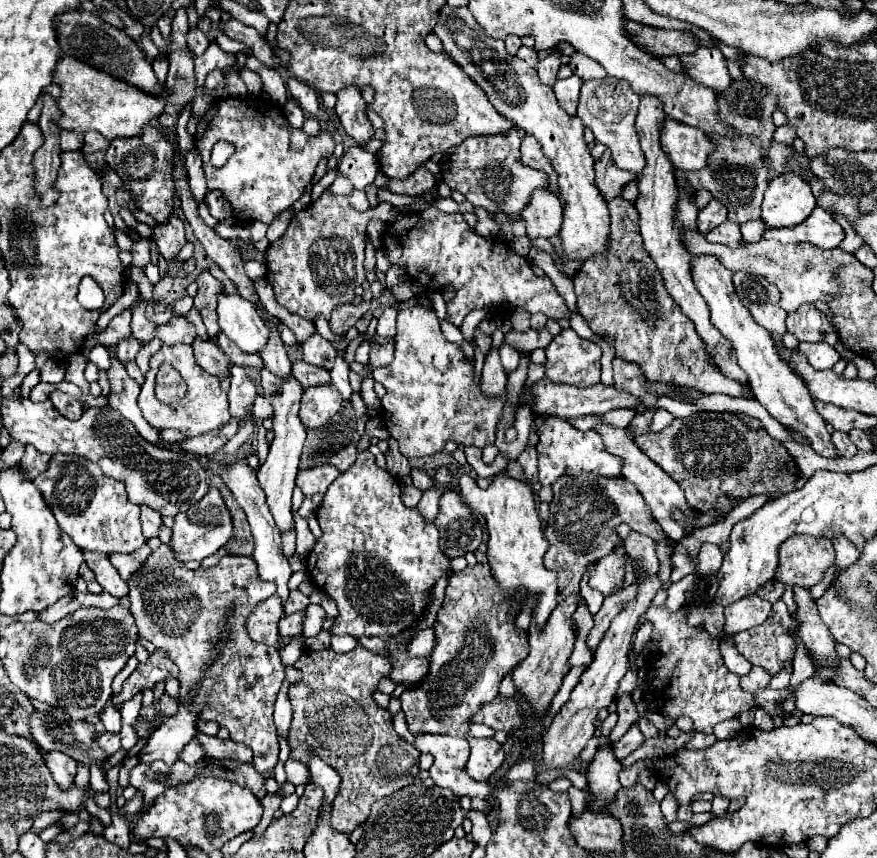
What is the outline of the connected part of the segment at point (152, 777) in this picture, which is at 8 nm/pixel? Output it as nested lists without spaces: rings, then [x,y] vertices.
[[[156,760],[154,764],[138,764],[132,768],[130,784],[144,794],[142,806],[150,806],[168,788],[186,784],[196,776],[200,776],[200,762],[188,766],[186,762],[178,760],[176,764],[168,766],[164,760]]]

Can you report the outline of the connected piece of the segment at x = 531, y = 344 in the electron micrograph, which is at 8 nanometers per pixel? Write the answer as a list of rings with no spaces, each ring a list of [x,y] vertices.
[[[548,320],[546,322],[546,326],[544,328],[540,328],[540,330],[526,330],[526,332],[518,332],[516,330],[510,330],[510,332],[506,332],[506,336],[504,336],[504,342],[508,344],[508,346],[512,346],[514,350],[518,350],[518,352],[532,352],[532,350],[536,350],[536,348],[546,348],[548,344],[550,344],[550,340],[552,340],[552,336],[554,334],[558,334],[562,328],[560,328],[560,324],[558,324],[558,320]]]

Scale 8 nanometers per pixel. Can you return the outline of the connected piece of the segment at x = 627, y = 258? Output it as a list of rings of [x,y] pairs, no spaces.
[[[624,198],[610,204],[610,248],[606,256],[586,260],[574,274],[578,310],[596,334],[608,334],[616,342],[616,356],[636,362],[642,374],[656,382],[672,382],[694,388],[704,394],[728,394],[736,398],[754,398],[750,386],[722,374],[706,350],[690,318],[682,314],[674,298],[666,292],[662,274],[642,244],[638,230],[638,210]]]

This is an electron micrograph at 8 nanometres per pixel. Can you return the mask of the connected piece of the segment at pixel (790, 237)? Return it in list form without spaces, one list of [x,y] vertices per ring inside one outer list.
[[[814,208],[814,212],[798,226],[794,228],[776,228],[766,230],[764,238],[778,240],[782,244],[798,244],[798,242],[810,242],[820,248],[838,248],[844,240],[842,226],[834,220],[834,216],[822,208]]]

